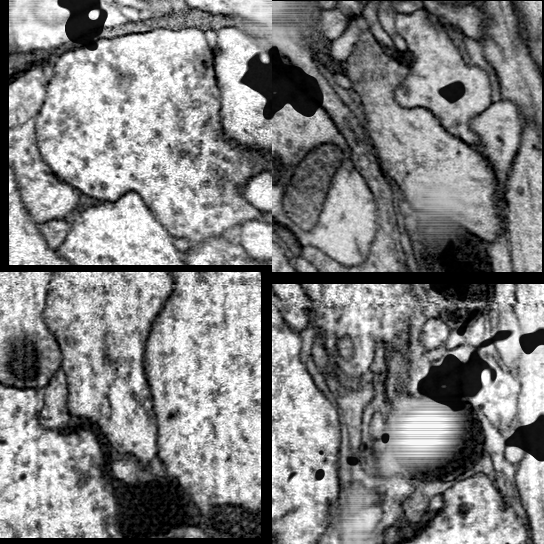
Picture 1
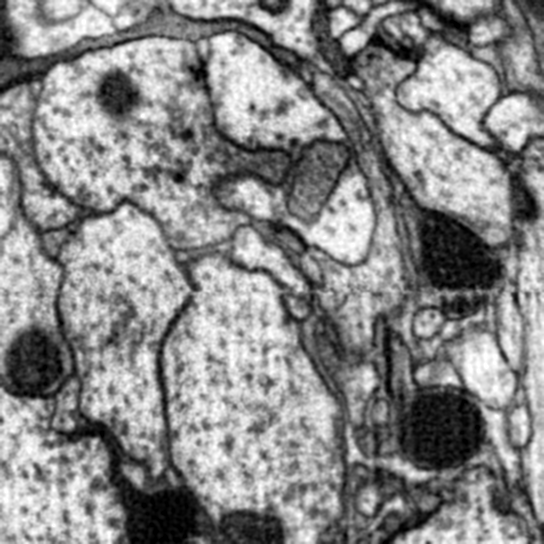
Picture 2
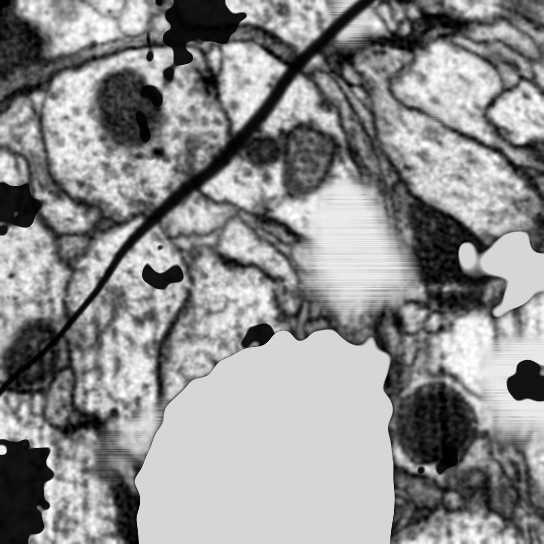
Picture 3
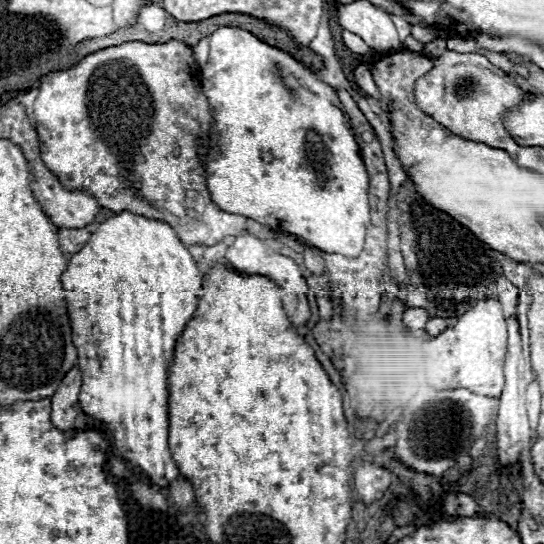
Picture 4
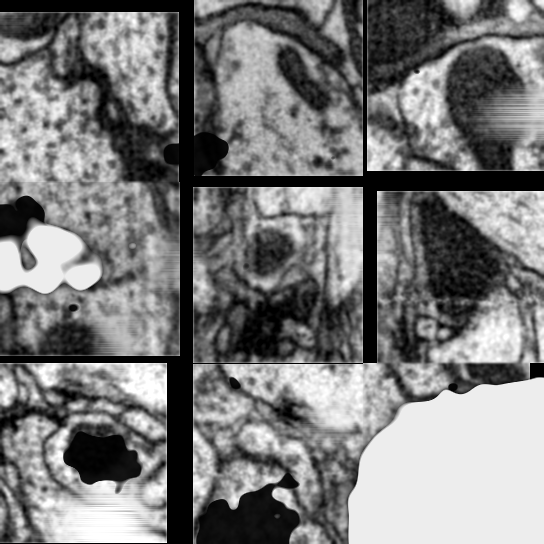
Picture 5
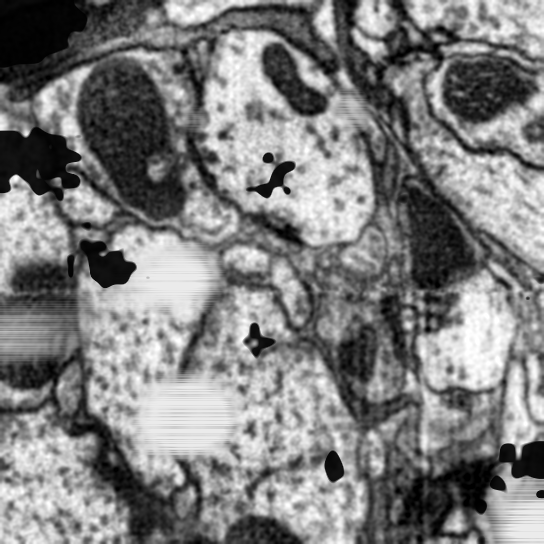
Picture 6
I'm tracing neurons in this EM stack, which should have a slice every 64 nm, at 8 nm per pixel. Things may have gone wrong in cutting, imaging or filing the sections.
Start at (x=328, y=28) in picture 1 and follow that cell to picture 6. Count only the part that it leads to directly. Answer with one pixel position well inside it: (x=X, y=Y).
(x=375, y=14)

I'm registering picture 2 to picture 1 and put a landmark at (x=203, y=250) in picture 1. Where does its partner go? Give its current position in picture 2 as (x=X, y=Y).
(x=195, y=258)

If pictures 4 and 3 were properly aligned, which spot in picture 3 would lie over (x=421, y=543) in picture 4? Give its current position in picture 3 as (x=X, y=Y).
(x=419, y=541)

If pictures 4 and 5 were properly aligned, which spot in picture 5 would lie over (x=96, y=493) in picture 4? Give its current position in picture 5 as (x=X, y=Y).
(x=93, y=142)

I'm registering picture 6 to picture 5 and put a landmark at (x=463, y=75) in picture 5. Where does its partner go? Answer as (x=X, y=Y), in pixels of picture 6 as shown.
(x=97, y=86)

